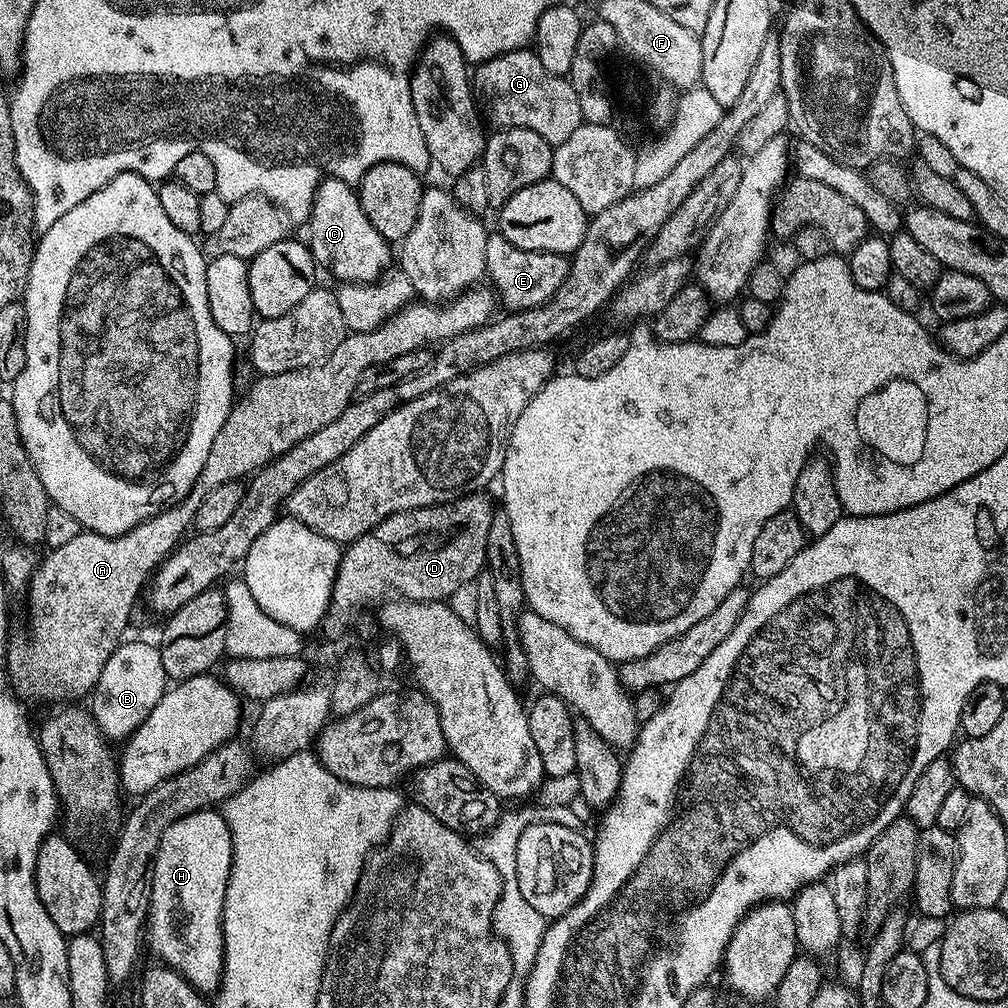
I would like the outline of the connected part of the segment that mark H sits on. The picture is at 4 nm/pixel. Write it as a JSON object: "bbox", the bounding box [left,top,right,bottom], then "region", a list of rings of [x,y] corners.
{"bbox":[146,810,232,994],"region":[[[203,810],[190,814],[180,821],[174,822],[161,836],[160,845],[157,848],[156,857],[152,861],[150,869],[150,907],[146,921],[146,948],[157,956],[161,965],[170,967],[173,971],[180,973],[197,992],[201,994],[212,994],[220,987],[220,975],[224,973],[224,932],[220,928],[222,914],[224,913],[224,898],[230,870],[232,869],[232,839],[226,826],[223,815],[216,810]]]}

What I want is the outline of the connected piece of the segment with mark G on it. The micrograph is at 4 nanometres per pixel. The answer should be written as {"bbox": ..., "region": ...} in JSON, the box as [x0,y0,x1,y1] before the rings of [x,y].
{"bbox":[470,48,585,146],"region":[[[519,48],[475,65],[470,83],[479,111],[489,125],[493,124],[493,129],[534,130],[534,134],[542,137],[547,144],[555,146],[566,142],[566,138],[570,138],[570,134],[585,123],[572,81],[550,74],[535,51],[528,48]]]}

